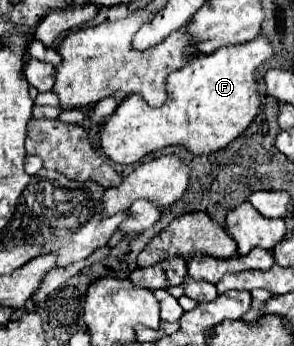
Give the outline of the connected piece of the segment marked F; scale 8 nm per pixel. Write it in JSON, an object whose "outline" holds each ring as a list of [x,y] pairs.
{"outline":[[[259,35],[241,45],[221,47],[211,55],[199,55],[183,69],[171,73],[167,77],[169,99],[161,107],[149,107],[139,93],[129,95],[101,129],[99,143],[105,155],[115,163],[131,165],[151,151],[177,143],[195,155],[227,147],[257,117],[261,109],[255,83],[257,69],[275,53],[271,41]]]}

